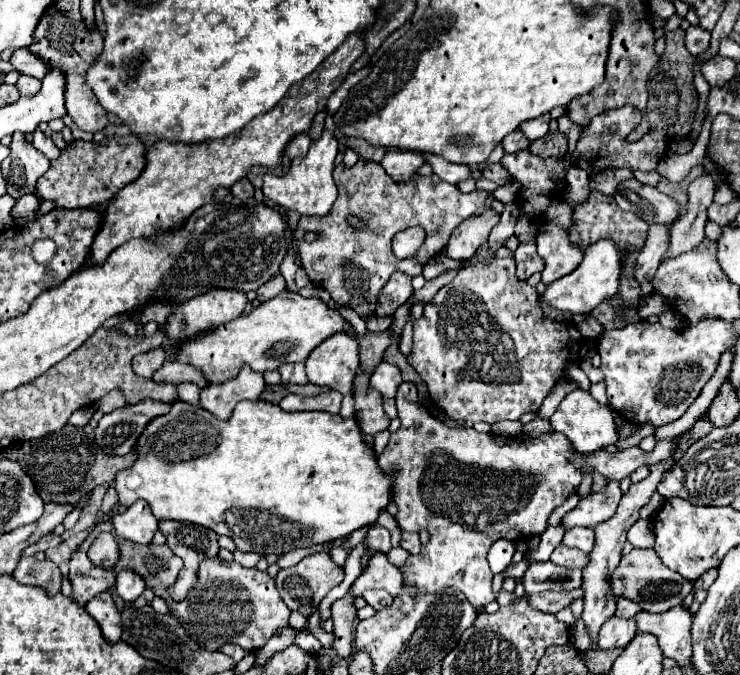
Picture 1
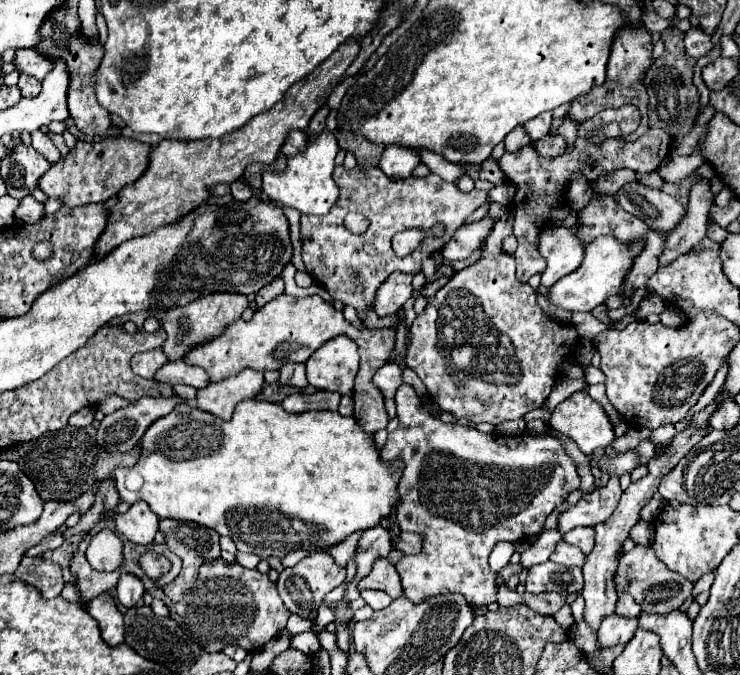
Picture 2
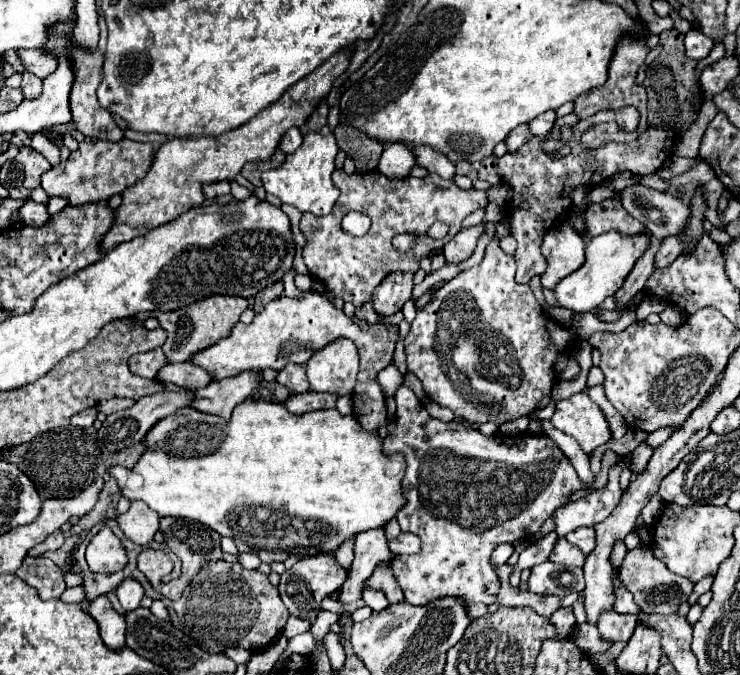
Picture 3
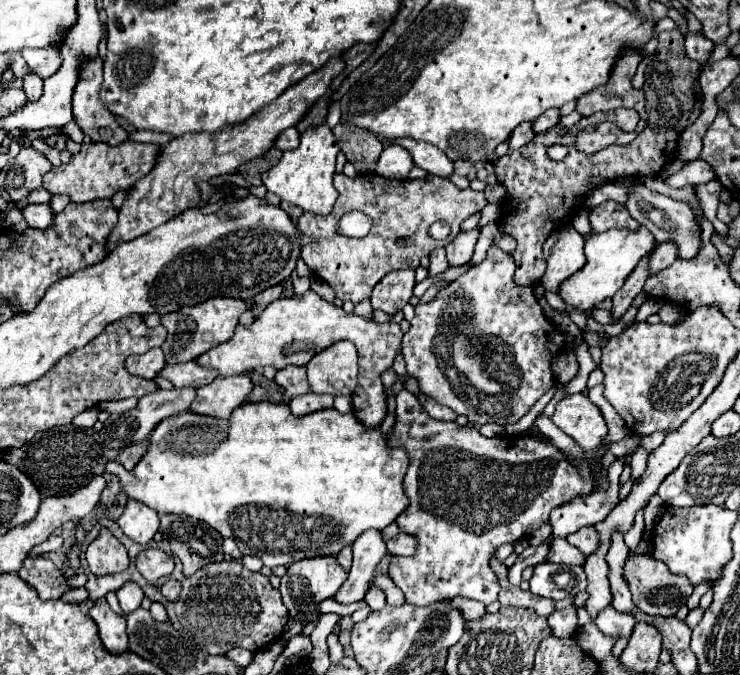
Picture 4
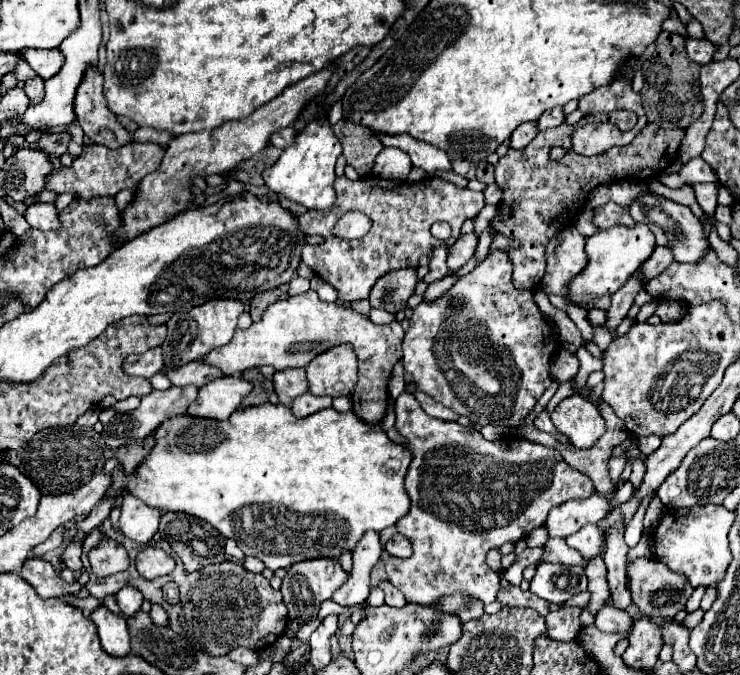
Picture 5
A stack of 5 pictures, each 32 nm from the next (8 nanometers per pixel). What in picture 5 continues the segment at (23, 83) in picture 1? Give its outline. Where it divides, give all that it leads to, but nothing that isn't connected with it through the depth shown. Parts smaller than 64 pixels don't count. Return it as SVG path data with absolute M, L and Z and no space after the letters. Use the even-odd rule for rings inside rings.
M30 78L30 80L26 80L26 84L24 84L24 92L28 94L28 98L30 98L30 102L32 104L36 104L36 102L40 102L42 100L42 96L44 96L44 80L42 78Z

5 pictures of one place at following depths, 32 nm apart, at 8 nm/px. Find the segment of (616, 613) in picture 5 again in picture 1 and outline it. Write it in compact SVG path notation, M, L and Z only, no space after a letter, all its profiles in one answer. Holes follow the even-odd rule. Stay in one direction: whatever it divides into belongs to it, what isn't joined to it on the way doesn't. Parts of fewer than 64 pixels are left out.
M616 618L614 620L608 620L604 624L604 628L600 628L600 650L614 650L614 648L626 648L632 638L636 636L636 622L634 618L628 618L628 620L622 620L622 618Z

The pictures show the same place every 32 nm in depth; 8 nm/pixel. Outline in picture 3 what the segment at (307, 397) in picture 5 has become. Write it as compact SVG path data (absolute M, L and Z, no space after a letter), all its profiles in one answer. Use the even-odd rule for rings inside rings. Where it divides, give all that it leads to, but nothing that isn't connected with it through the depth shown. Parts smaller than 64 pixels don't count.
M306 392L306 394L292 394L284 406L292 414L306 414L312 410L326 410L326 408L336 408L336 394L328 392Z

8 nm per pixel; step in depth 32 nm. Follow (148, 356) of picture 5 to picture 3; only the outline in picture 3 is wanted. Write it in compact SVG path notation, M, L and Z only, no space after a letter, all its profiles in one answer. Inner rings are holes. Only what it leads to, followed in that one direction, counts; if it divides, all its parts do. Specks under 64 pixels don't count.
M154 348L150 352L144 354L134 354L128 360L128 366L134 374L142 376L142 378L154 378L156 372L166 364L166 356L162 352L162 348Z

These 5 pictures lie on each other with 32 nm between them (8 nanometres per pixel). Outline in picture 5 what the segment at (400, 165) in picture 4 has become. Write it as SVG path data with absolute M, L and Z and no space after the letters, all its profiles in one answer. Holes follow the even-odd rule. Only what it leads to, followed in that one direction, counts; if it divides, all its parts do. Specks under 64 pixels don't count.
M384 148L372 168L374 176L390 178L390 180L406 180L412 168L410 156L400 148Z

